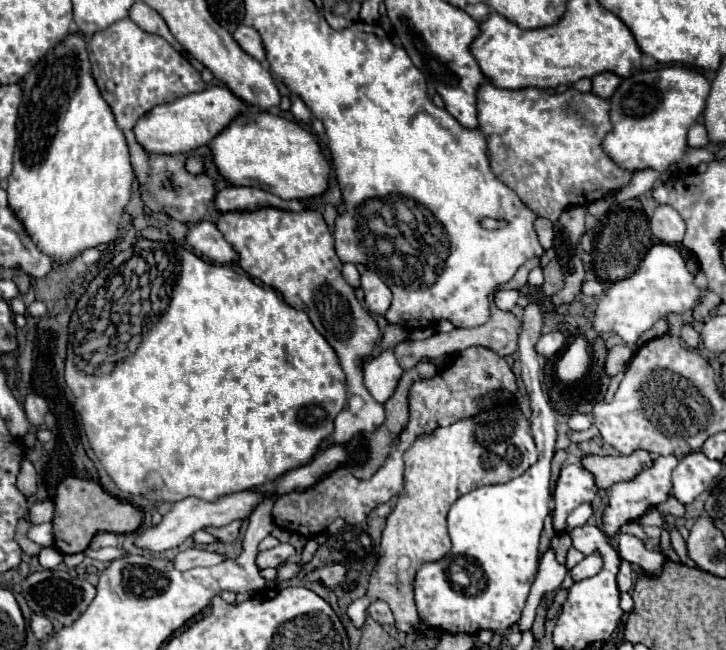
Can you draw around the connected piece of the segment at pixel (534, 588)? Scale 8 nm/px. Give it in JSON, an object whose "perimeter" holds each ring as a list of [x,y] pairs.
{"perimeter":[[[549,547],[549,549],[539,557],[537,575],[535,575],[535,581],[533,581],[533,585],[531,585],[531,593],[529,593],[529,597],[527,597],[523,615],[521,615],[521,619],[519,619],[519,629],[521,629],[521,631],[531,629],[533,619],[535,619],[535,611],[537,611],[541,599],[543,599],[545,595],[549,595],[551,591],[559,589],[559,585],[561,585],[565,573],[567,573],[567,567],[557,563],[555,551]]]}

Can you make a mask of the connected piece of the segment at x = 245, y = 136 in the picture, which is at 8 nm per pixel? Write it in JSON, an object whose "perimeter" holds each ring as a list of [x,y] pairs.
{"perimeter":[[[267,111],[239,115],[211,141],[211,151],[219,173],[233,185],[259,187],[281,199],[319,197],[329,189],[331,161],[325,157],[317,137],[297,121]]]}

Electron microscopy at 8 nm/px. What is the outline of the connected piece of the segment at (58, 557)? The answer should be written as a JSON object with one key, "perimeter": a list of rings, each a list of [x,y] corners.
{"perimeter":[[[43,549],[39,553],[39,563],[41,563],[43,569],[55,569],[61,561],[63,561],[63,555],[53,551],[53,549]]]}

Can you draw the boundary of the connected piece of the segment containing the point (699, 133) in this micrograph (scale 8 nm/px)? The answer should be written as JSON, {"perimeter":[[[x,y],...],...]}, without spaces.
{"perimeter":[[[695,123],[689,133],[687,133],[687,145],[691,149],[701,149],[701,147],[707,147],[709,145],[709,139],[707,139],[707,131],[701,123]]]}

